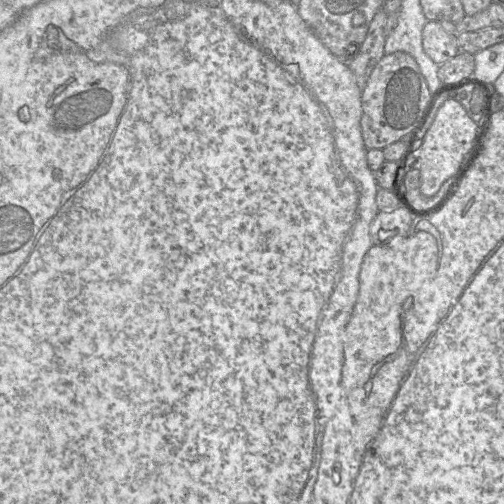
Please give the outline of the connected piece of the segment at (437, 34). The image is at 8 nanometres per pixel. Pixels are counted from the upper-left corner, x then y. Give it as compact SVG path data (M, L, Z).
M427 21L424 25L422 45L425 53L438 65L459 53L457 36L446 32L437 21Z

